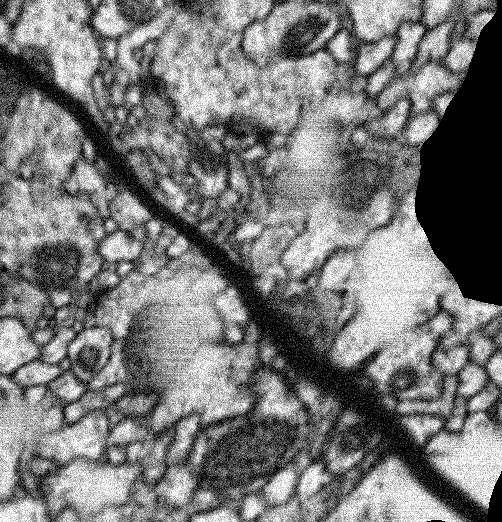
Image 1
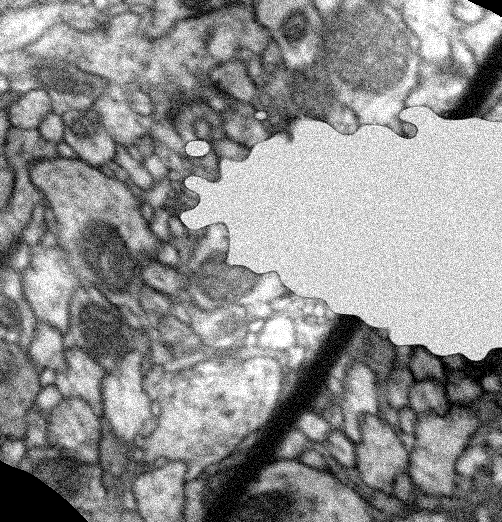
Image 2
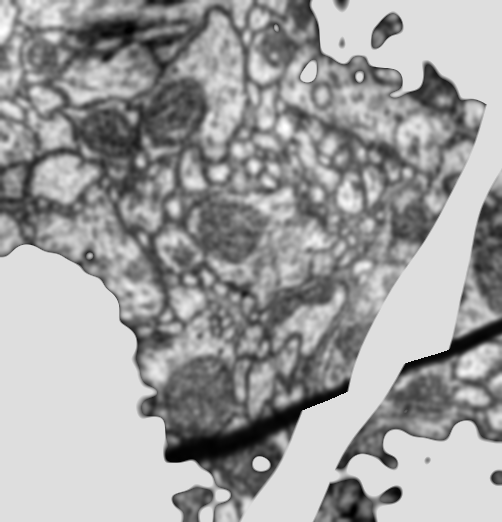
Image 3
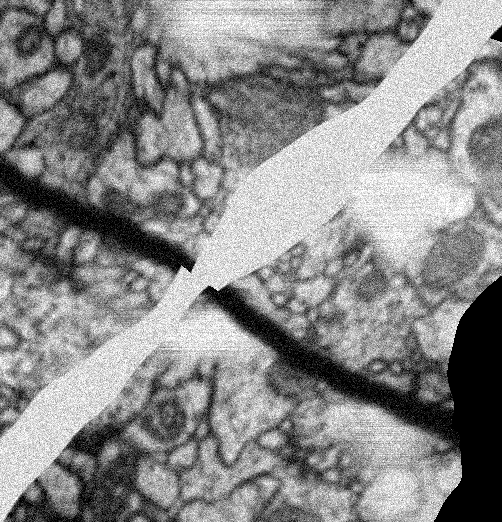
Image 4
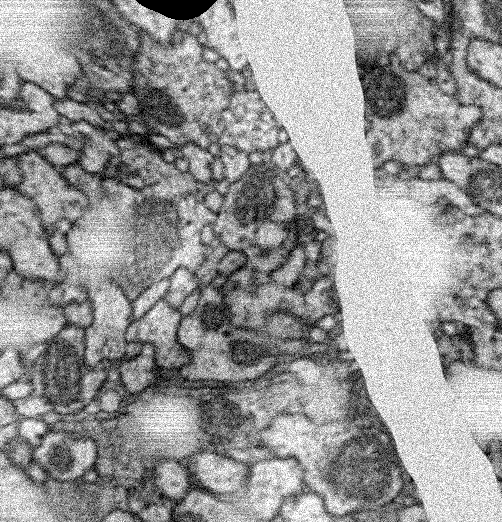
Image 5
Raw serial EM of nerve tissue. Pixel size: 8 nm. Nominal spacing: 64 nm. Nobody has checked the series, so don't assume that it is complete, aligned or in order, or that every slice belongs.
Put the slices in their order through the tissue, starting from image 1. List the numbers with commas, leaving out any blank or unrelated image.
1, 5, 4, 3, 2

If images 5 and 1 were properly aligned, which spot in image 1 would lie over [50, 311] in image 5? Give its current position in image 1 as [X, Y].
[168, 477]

